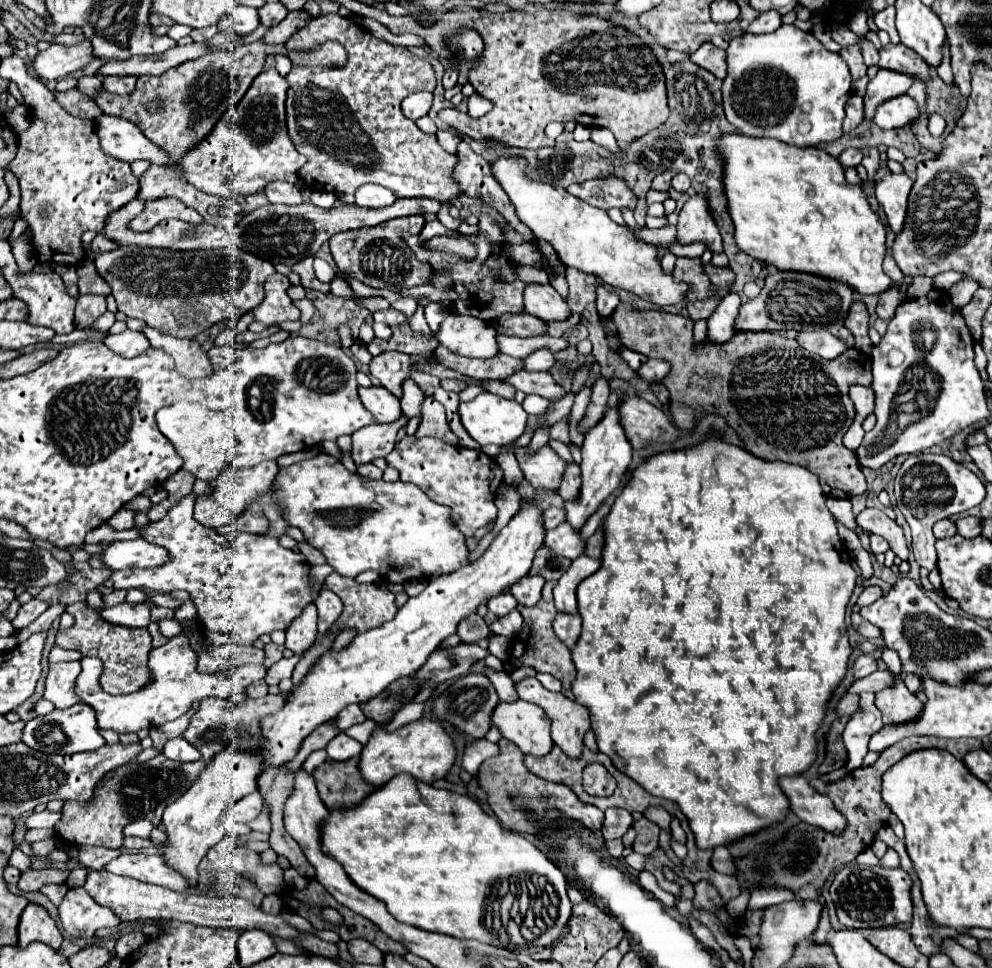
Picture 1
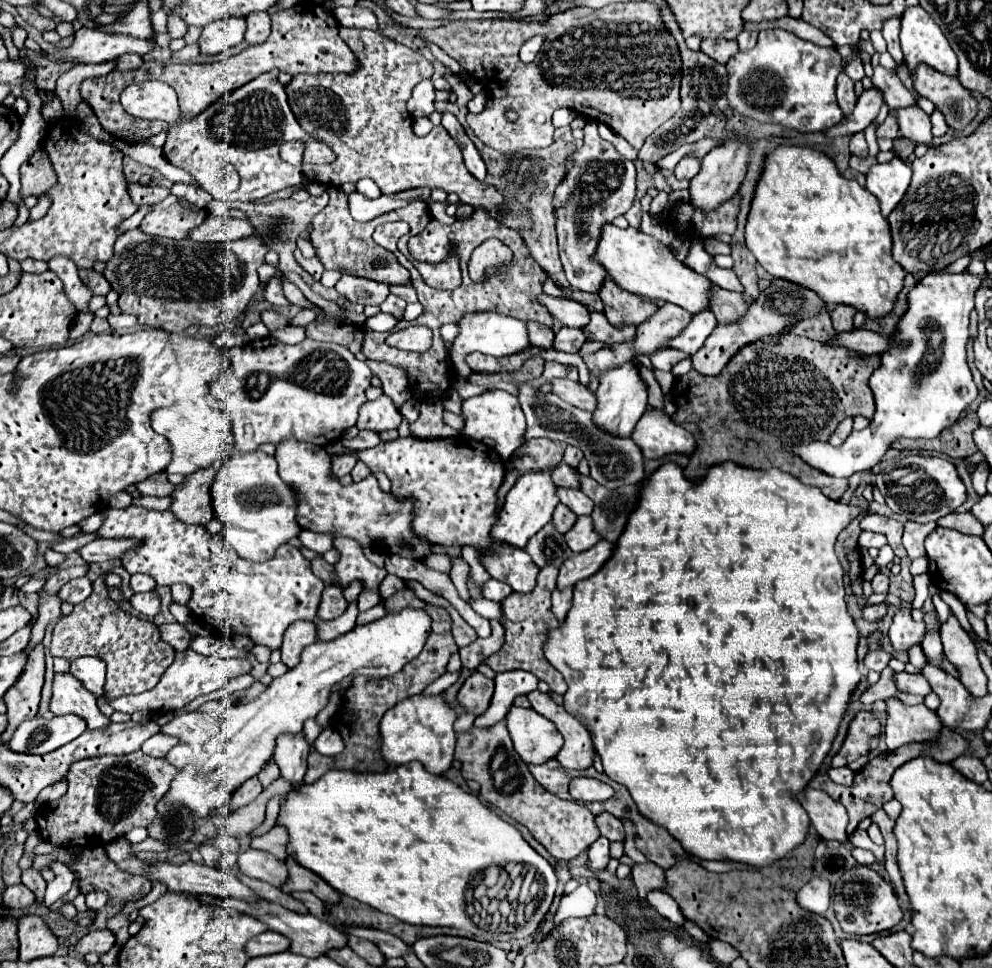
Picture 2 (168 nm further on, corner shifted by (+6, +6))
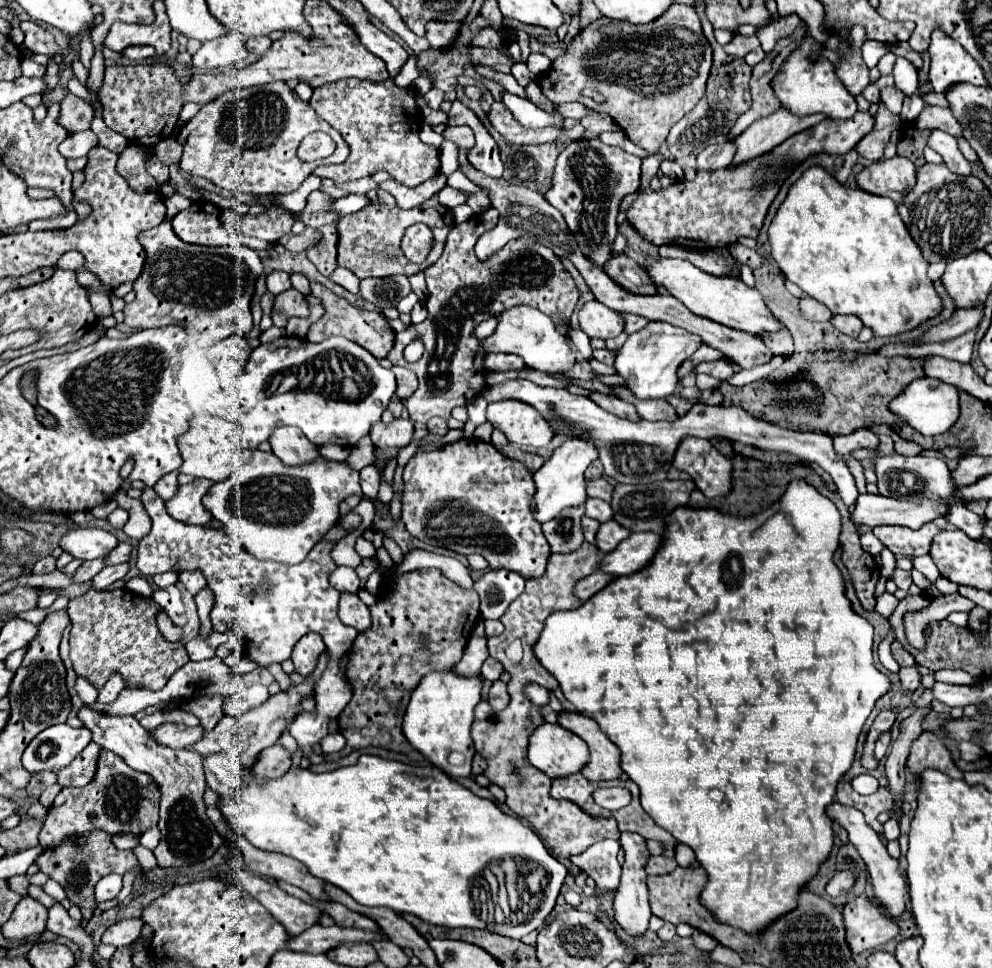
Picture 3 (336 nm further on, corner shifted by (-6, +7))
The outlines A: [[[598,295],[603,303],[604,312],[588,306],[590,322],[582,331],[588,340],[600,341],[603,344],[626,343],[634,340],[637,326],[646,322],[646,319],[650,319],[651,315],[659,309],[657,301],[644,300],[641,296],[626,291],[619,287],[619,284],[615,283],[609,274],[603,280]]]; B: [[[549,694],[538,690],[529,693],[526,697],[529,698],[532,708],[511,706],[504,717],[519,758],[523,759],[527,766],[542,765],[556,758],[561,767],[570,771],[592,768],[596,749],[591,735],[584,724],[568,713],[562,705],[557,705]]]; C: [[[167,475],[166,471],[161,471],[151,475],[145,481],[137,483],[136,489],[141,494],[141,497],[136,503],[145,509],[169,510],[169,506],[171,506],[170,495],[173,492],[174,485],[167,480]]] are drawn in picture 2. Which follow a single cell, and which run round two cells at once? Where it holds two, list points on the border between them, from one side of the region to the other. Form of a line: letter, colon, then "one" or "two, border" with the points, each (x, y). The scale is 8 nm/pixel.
A: two, border (604, 312), (606, 318), (615, 326), (632, 324), (636, 327)
B: two, border (531, 708), (544, 718), (547, 718), (562, 737), (562, 747), (556, 757)
C: two, border (141, 496), (156, 495), (169, 497)

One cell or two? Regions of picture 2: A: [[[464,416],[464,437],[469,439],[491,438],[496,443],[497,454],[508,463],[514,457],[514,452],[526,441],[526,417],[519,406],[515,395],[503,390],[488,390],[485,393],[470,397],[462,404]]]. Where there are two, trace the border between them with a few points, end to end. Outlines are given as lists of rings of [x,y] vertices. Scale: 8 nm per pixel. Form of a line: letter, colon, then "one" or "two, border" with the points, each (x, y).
A: one

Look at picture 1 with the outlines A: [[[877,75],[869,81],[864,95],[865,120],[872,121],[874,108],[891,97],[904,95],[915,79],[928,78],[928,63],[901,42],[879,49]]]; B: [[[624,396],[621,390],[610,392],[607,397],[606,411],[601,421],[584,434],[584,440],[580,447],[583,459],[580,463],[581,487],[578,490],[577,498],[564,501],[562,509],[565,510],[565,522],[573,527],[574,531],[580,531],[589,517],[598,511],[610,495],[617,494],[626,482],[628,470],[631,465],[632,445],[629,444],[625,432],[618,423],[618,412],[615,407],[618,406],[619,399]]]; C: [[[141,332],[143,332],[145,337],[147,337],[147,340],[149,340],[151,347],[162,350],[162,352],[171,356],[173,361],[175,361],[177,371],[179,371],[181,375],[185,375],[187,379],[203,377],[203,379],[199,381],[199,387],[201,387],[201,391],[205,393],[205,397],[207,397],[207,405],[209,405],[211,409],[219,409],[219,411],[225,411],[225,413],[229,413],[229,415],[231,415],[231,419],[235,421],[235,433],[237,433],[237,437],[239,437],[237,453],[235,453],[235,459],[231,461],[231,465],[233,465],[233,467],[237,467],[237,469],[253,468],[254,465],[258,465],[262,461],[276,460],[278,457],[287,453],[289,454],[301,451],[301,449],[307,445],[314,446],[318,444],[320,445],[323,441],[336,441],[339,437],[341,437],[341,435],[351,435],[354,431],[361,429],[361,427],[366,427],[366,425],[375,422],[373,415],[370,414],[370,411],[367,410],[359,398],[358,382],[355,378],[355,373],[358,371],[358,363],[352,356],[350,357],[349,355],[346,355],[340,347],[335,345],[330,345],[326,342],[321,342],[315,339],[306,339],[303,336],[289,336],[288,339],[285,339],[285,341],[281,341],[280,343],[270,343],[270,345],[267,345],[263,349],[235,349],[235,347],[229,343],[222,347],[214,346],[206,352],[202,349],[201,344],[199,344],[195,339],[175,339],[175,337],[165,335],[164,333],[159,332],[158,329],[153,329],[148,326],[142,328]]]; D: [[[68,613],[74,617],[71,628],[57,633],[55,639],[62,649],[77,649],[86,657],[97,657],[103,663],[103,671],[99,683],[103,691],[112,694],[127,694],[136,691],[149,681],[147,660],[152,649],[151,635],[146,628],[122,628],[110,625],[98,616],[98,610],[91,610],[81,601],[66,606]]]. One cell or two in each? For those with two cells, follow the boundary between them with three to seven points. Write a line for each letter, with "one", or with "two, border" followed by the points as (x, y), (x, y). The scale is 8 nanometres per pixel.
A: two, border (880, 68), (892, 68), (900, 72), (907, 72), (916, 78)
B: one
C: two, border (208, 352), (207, 358), (211, 365), (211, 371), (203, 377)
D: one

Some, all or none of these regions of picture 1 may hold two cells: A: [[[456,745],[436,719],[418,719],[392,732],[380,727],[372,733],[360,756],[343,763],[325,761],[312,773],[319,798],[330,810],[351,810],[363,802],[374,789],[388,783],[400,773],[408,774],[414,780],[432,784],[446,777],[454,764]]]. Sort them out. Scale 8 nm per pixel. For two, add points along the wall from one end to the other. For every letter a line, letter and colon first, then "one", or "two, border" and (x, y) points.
A: two, border (360, 756), (357, 761), (359, 774), (374, 788)

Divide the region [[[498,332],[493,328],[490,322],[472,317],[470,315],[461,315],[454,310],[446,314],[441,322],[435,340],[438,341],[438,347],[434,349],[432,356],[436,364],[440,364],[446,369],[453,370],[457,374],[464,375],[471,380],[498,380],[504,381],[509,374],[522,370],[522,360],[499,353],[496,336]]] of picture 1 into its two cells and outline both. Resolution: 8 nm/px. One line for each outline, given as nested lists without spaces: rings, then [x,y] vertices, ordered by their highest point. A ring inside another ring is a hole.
[[[450,310],[444,321],[441,322],[437,334],[434,335],[438,345],[445,346],[452,353],[463,357],[487,359],[499,353],[498,344],[496,343],[497,334],[498,332],[493,328],[492,323]]]
[[[438,345],[432,356],[436,364],[464,375],[469,381],[474,379],[482,382],[488,380],[504,381],[506,377],[509,377],[509,374],[522,370],[523,364],[521,359],[501,353],[487,359],[463,357],[450,352],[443,345]]]

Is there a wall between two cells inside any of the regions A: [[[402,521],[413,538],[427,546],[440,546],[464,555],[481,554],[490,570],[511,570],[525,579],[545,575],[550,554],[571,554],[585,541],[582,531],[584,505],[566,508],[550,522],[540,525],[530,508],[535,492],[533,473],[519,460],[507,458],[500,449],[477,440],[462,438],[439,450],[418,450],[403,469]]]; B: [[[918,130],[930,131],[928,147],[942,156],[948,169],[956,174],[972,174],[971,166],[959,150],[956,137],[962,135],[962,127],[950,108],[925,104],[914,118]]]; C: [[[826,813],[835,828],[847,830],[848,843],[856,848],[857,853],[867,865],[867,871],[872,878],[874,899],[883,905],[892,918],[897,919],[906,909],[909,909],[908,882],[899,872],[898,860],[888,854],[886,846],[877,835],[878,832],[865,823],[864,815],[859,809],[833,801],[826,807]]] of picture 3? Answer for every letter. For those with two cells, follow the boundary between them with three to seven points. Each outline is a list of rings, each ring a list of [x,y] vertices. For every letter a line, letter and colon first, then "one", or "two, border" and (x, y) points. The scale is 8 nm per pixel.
A: two, border (542, 525), (542, 534), (552, 552)
B: two, border (929, 130), (934, 128), (942, 129), (955, 137)
C: one

